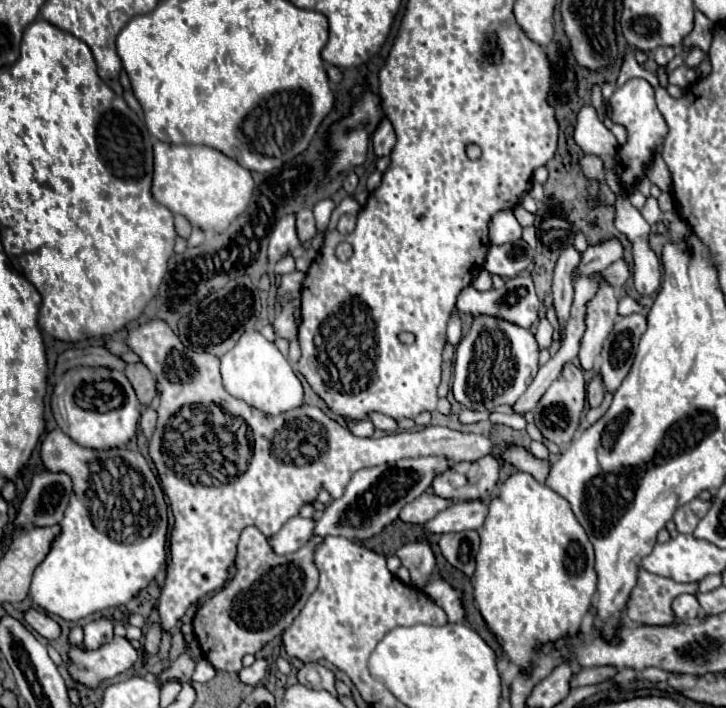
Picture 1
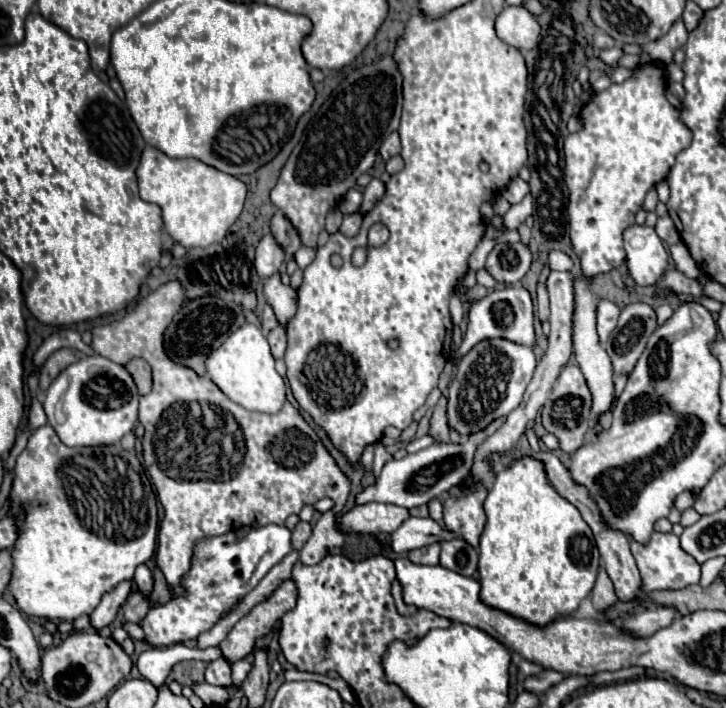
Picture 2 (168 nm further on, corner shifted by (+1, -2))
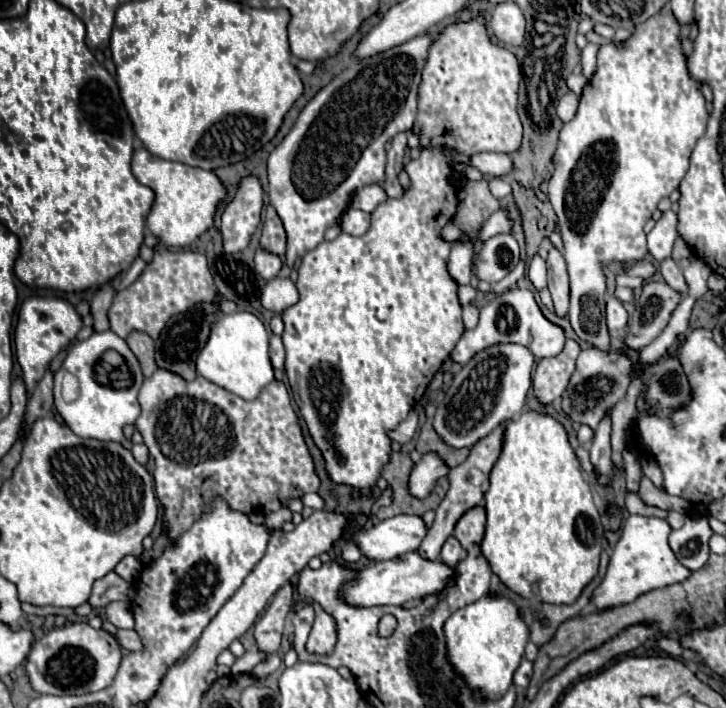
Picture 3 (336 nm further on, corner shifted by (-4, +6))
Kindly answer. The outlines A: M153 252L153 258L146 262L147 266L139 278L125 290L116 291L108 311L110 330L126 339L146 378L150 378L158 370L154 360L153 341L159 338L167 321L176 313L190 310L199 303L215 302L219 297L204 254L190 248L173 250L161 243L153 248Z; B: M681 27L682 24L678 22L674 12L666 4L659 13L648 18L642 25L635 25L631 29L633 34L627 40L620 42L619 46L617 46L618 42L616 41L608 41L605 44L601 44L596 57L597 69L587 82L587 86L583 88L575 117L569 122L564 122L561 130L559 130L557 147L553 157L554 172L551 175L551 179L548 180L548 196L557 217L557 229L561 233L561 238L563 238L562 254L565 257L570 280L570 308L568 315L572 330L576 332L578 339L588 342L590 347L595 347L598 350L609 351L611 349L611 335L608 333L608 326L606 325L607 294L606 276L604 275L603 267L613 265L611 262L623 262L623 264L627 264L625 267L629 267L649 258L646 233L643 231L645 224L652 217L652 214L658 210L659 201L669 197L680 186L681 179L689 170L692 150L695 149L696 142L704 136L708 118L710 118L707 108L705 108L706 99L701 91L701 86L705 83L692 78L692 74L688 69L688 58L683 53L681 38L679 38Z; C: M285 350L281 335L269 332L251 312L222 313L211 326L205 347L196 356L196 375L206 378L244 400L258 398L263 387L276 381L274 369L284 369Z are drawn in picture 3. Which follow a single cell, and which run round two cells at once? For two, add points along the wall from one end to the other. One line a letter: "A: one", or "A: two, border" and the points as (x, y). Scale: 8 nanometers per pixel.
A: two, border (126, 338), (132, 331), (141, 330), (154, 339)
B: one
C: two, border (271, 333), (269, 335), (268, 357), (273, 369)

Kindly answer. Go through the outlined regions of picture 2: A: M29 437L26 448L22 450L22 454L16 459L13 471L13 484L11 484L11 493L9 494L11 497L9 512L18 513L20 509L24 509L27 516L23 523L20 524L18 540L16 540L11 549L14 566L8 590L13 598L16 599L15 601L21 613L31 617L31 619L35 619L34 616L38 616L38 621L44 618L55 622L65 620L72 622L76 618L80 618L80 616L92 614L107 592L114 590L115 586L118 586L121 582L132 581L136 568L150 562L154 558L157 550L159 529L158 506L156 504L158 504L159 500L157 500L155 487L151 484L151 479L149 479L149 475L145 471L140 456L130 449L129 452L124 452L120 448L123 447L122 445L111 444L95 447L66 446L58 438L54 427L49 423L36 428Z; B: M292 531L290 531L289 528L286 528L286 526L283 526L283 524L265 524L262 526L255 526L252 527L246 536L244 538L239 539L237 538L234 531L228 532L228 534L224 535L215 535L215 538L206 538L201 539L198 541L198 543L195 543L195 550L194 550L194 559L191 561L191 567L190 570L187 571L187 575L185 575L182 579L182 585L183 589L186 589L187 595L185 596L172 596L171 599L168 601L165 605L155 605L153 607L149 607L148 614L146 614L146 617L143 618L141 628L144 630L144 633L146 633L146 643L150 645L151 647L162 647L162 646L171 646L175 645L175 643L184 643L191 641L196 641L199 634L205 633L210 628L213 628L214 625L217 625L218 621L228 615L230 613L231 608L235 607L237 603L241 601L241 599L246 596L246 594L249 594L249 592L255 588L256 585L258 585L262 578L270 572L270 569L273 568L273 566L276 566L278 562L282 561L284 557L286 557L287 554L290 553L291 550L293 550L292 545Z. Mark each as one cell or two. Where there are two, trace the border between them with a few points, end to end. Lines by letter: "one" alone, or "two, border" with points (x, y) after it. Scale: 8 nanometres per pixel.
A: one
B: one

